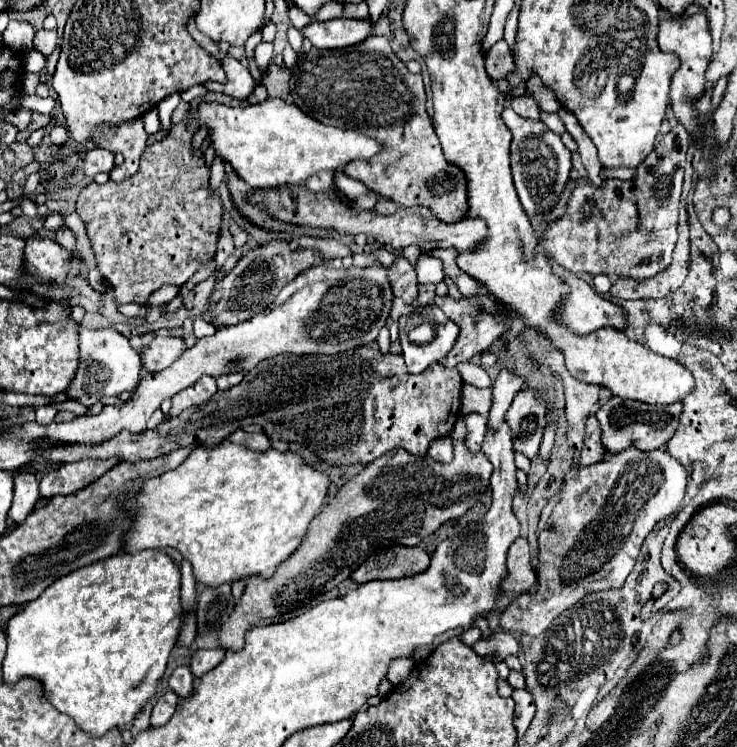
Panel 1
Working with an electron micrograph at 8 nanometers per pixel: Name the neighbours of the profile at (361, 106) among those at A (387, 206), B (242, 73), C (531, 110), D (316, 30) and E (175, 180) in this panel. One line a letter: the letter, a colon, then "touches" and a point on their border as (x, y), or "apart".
A: touches (389, 199)
B: apart
C: apart
D: touches (343, 47)
E: apart

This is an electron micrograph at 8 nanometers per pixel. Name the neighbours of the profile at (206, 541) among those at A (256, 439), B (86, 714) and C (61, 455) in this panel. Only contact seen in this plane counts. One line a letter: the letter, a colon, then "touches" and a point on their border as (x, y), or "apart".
A: touches (247, 446)
B: touches (144, 549)
C: touches (214, 444)

